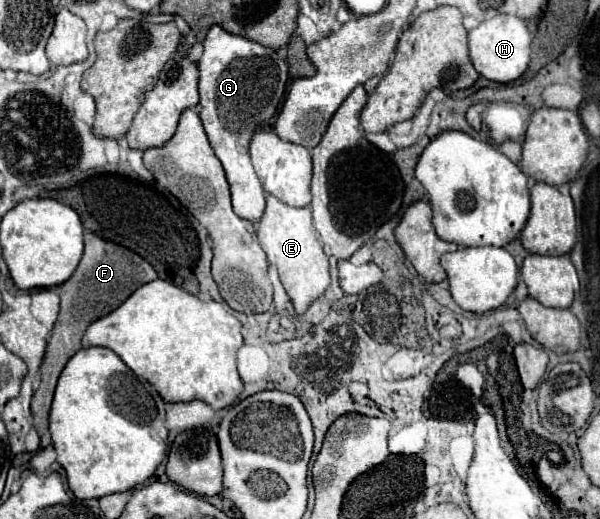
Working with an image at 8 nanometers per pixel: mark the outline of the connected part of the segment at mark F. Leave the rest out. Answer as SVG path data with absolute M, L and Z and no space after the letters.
M92 231L84 233L84 245L86 247L84 247L84 255L80 259L78 269L72 273L72 277L68 281L64 281L62 285L58 285L54 289L60 297L60 313L58 313L54 331L48 339L46 355L44 355L44 361L40 367L42 381L32 397L32 417L34 417L34 427L40 435L42 447L48 447L52 443L50 433L48 433L48 413L50 413L50 403L52 403L56 381L58 381L66 361L82 347L80 339L82 339L86 327L90 323L94 323L96 319L112 313L116 307L120 307L140 285L158 279L158 273L140 255L132 253L126 247L120 247L116 243L100 239Z

